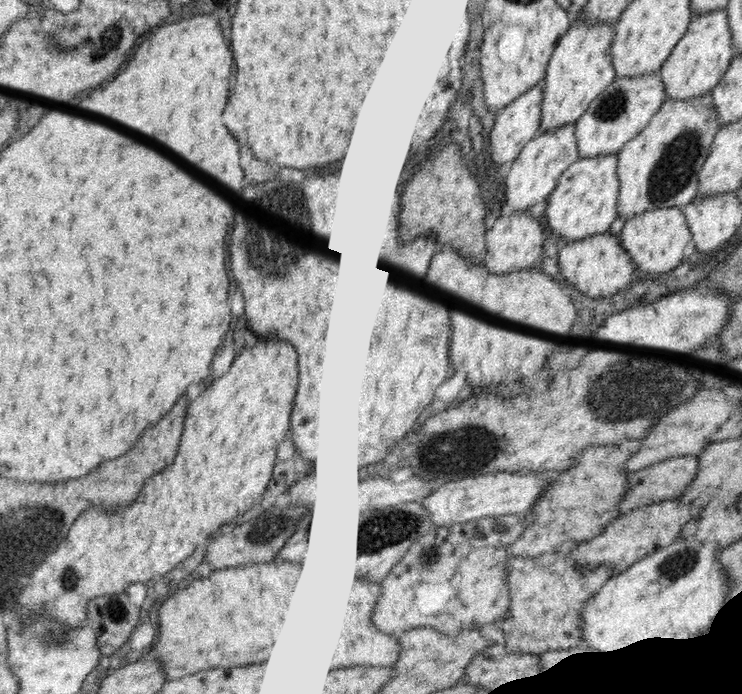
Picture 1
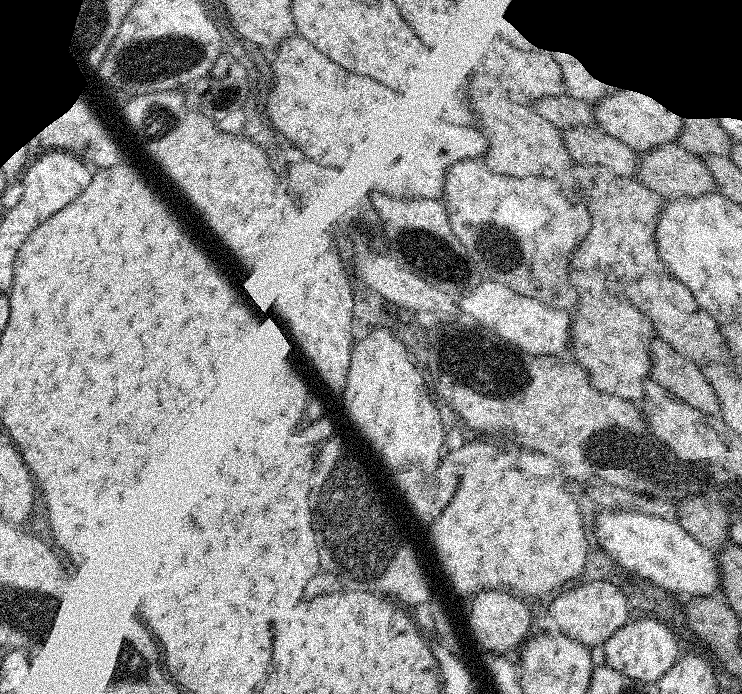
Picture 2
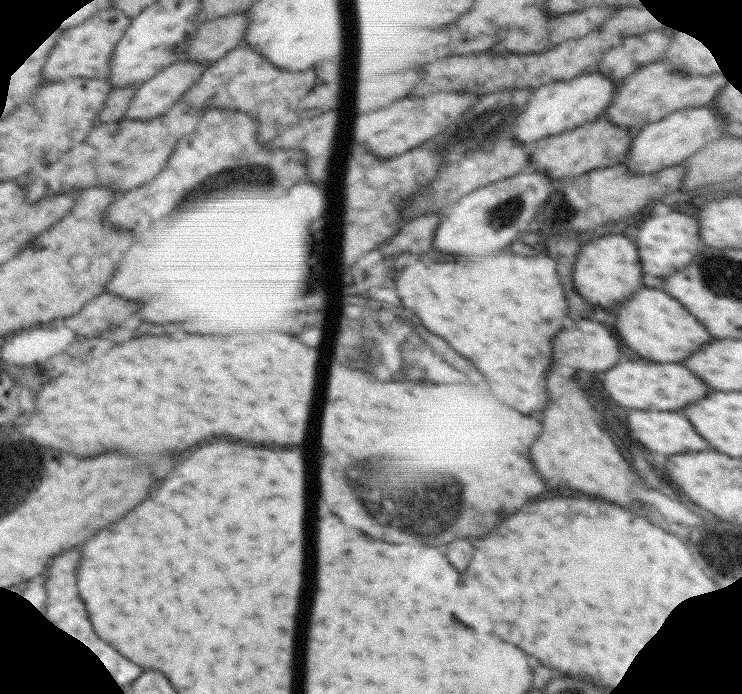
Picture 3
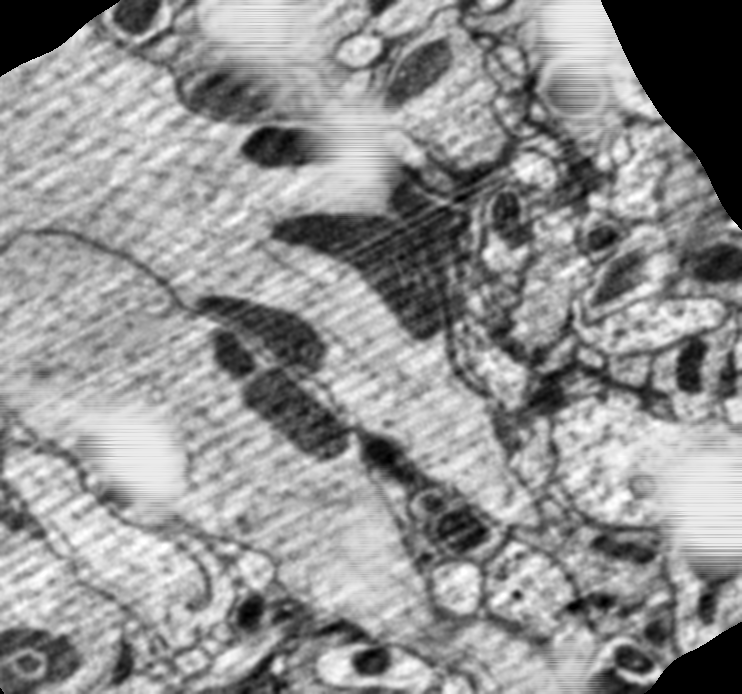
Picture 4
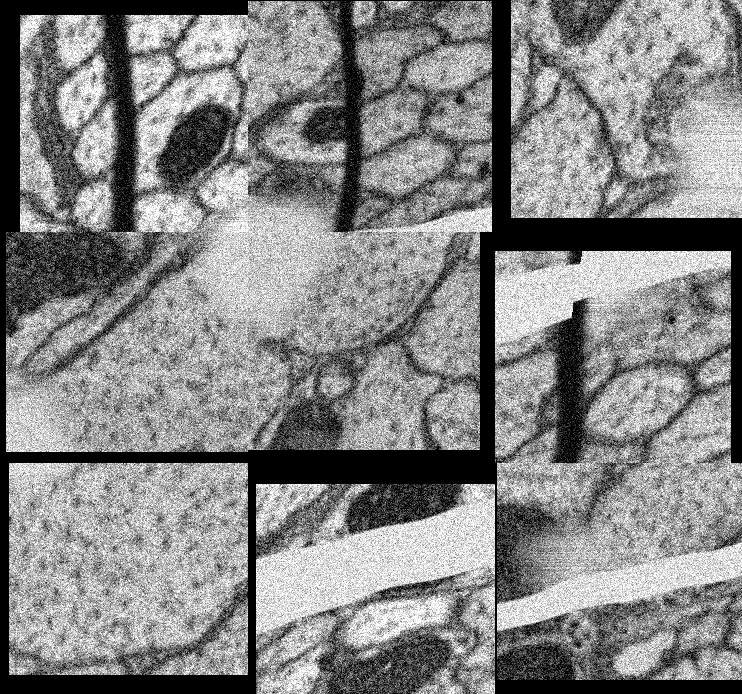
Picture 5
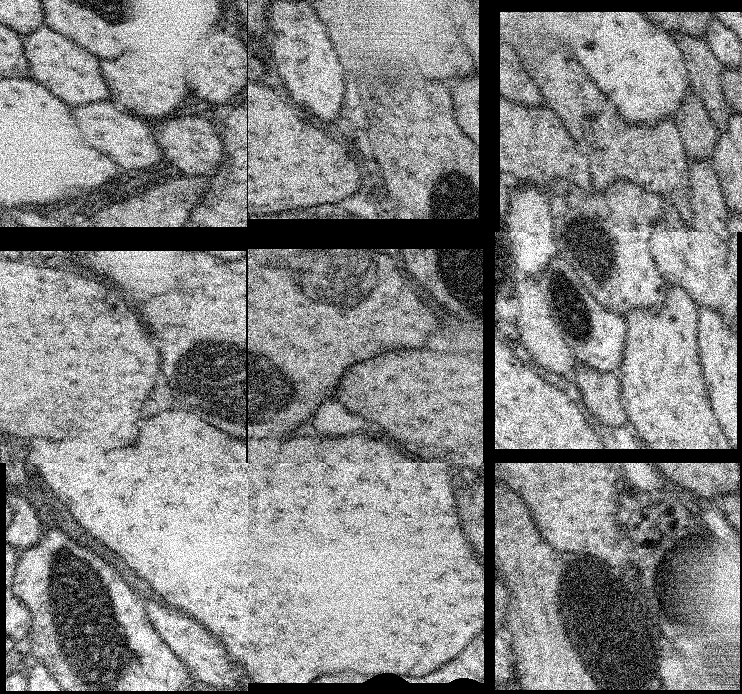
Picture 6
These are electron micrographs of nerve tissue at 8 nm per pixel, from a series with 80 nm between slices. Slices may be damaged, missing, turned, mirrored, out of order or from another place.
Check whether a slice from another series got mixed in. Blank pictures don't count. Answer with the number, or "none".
4

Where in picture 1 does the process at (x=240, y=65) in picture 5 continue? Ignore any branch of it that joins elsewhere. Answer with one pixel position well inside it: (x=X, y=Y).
(x=735, y=95)

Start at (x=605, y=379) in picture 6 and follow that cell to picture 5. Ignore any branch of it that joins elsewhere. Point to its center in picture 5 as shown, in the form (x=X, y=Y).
(x=707, y=631)

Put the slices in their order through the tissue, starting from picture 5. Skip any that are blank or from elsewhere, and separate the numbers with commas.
5, 3, 6, 2, 1

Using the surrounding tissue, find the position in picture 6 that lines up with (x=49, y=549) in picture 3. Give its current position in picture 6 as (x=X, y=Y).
(x=514, y=636)

